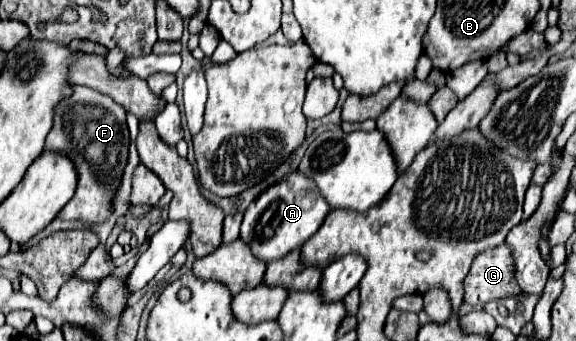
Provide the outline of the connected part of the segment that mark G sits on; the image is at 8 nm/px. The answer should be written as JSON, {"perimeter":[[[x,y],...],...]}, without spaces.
{"perimeter":[[[502,243],[476,255],[464,287],[464,301],[470,305],[484,305],[494,299],[522,295],[522,289],[514,279],[514,257],[510,247]]]}

